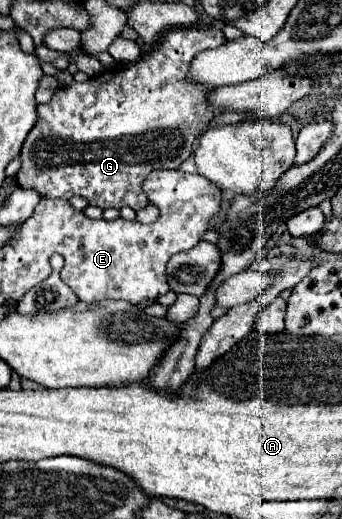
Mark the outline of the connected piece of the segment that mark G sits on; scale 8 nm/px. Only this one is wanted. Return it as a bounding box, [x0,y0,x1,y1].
[16,28,224,210]

